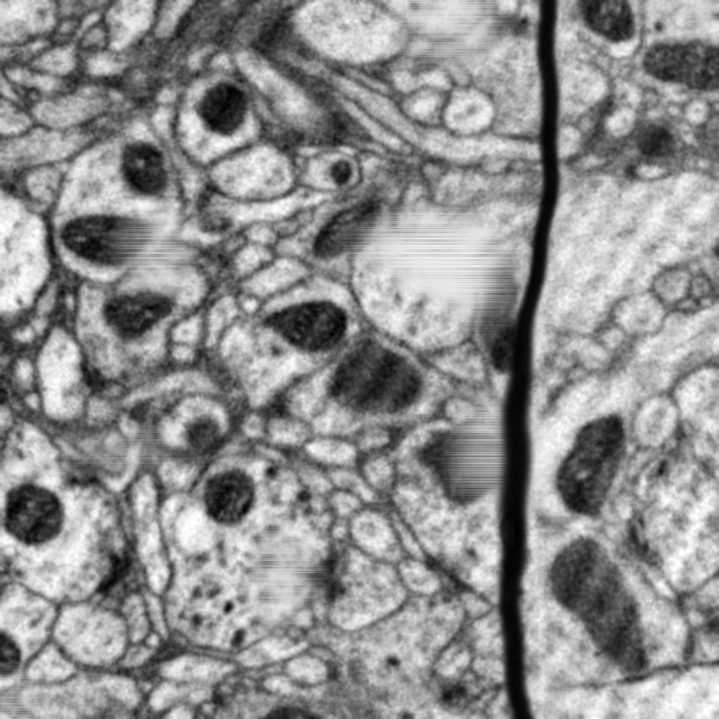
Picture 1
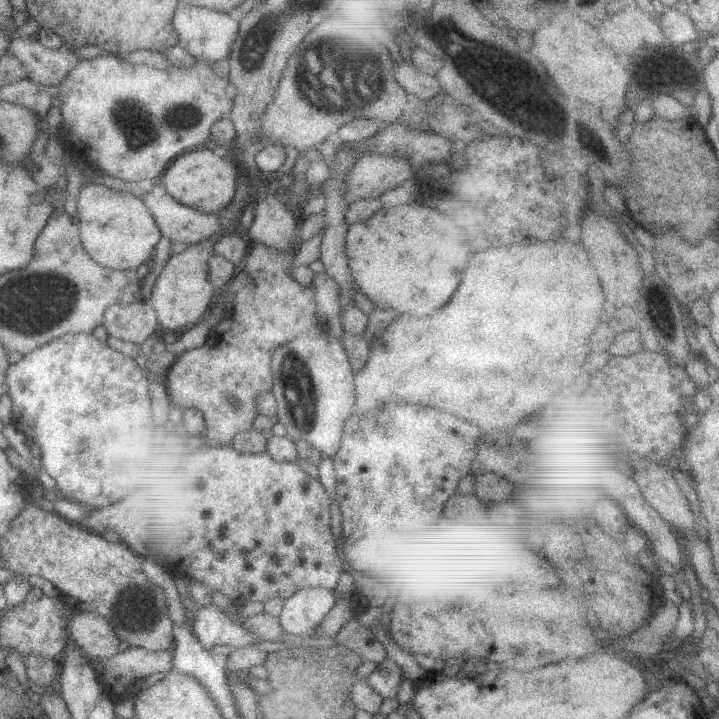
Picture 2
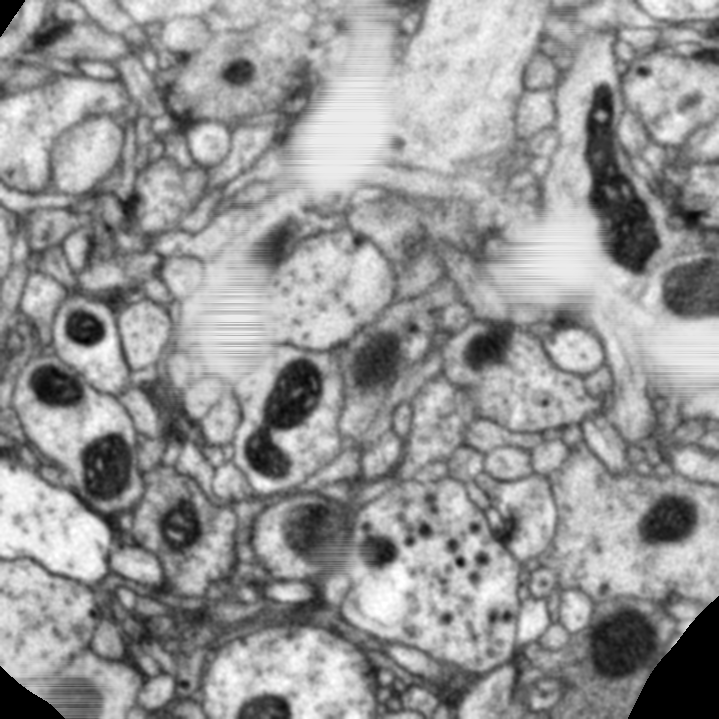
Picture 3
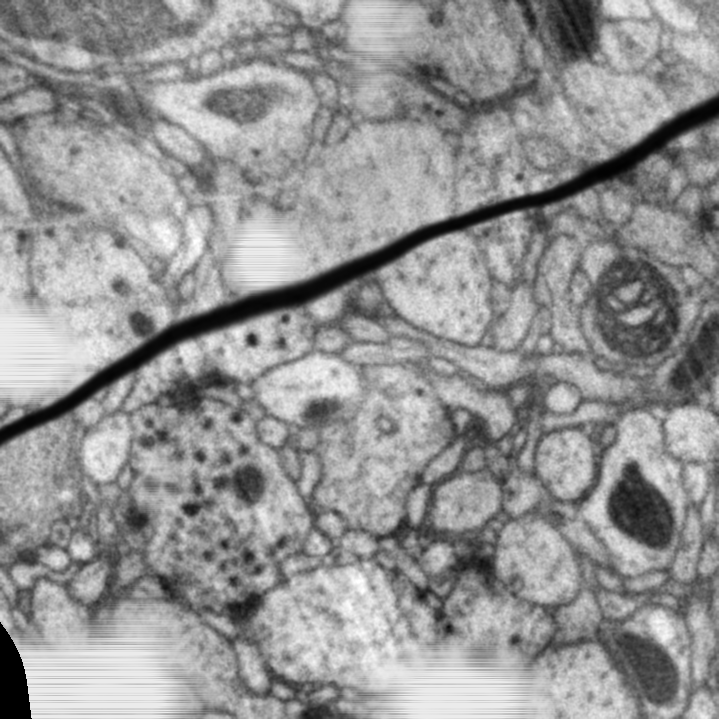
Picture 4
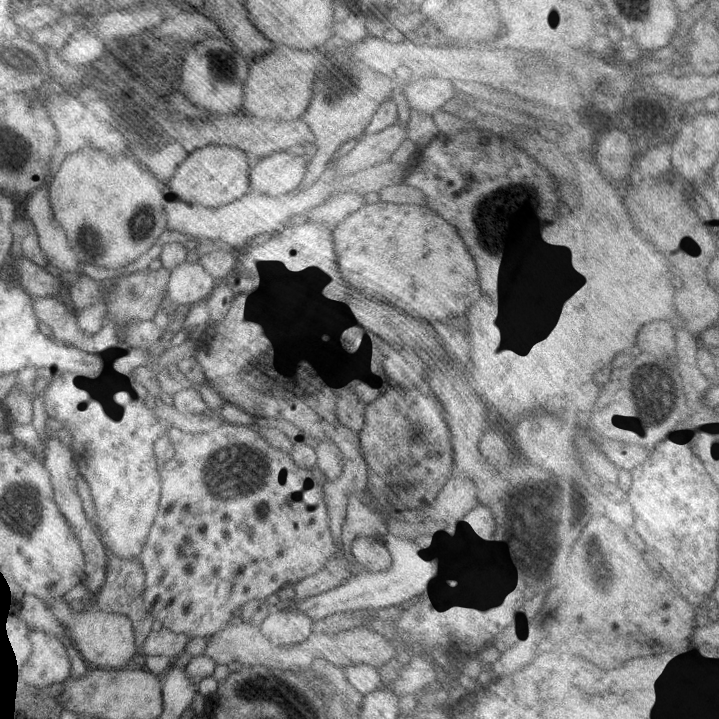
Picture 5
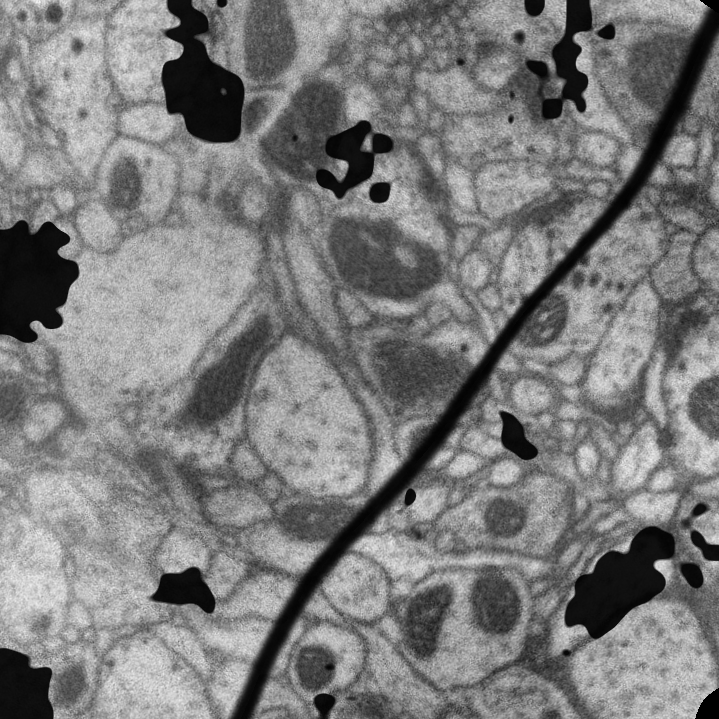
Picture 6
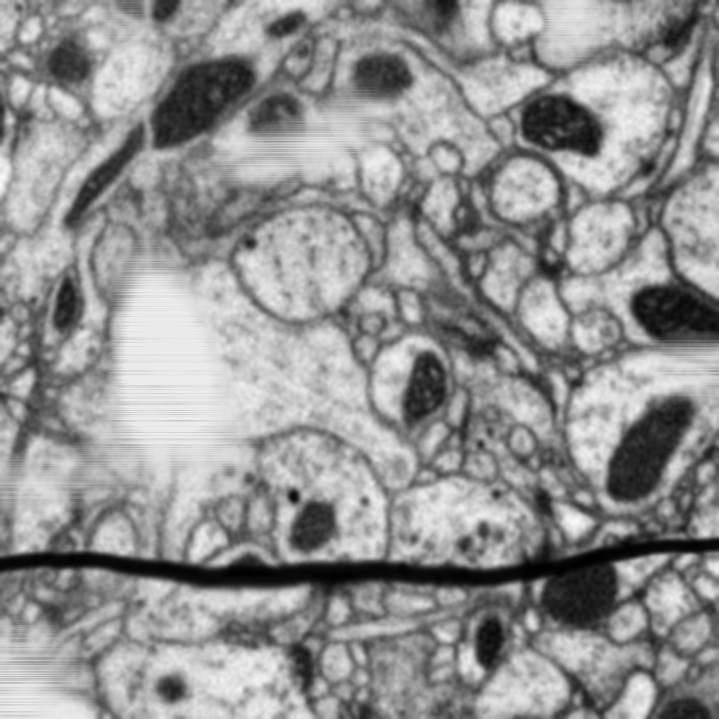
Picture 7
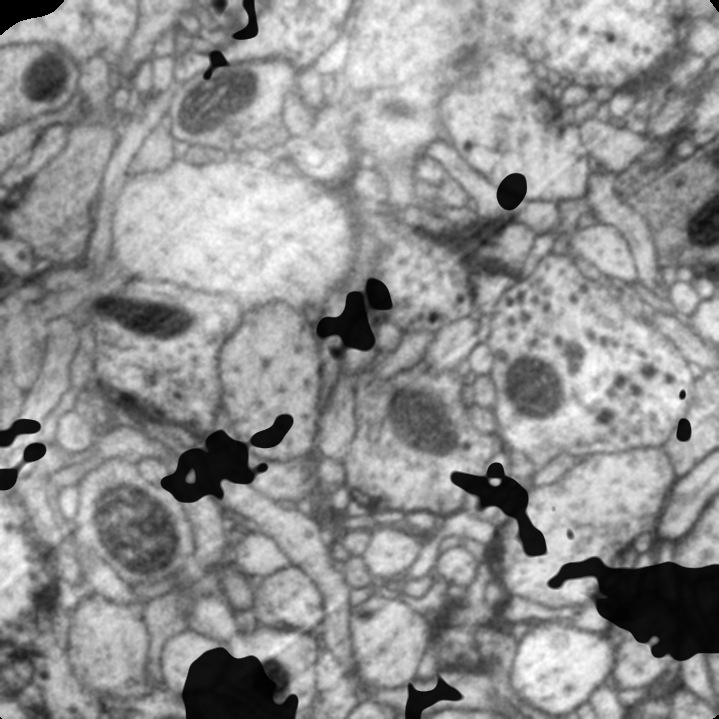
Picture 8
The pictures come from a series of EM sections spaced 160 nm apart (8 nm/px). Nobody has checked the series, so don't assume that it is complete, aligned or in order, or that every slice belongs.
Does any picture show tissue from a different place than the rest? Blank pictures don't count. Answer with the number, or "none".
none

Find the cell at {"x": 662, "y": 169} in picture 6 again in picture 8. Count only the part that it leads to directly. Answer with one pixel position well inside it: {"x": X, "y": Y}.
{"x": 608, "y": 208}

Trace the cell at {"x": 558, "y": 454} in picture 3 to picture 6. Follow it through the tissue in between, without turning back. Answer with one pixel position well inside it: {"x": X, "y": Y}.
{"x": 459, "y": 179}

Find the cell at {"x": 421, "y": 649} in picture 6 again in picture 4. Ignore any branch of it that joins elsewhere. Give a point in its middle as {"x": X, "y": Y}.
{"x": 530, "y": 558}

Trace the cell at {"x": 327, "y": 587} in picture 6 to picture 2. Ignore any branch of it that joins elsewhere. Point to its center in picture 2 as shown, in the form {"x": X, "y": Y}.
{"x": 200, "y": 180}

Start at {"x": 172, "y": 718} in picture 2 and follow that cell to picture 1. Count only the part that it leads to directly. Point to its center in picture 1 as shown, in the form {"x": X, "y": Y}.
{"x": 89, "y": 693}

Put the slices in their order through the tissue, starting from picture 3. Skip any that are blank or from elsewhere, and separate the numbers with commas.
3, 1, 6, 5, 8, 4, 2, 7

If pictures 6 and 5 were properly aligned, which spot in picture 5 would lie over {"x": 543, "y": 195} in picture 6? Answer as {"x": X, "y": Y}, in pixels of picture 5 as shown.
{"x": 308, "y": 585}

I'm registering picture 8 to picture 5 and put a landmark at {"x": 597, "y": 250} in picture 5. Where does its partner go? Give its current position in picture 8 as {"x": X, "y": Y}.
{"x": 130, "y": 248}

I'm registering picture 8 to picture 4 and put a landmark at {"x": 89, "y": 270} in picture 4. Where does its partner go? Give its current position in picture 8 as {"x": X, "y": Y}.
{"x": 484, "y": 89}

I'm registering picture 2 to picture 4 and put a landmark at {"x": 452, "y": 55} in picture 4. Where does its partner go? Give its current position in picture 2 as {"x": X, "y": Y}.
{"x": 653, "y": 207}

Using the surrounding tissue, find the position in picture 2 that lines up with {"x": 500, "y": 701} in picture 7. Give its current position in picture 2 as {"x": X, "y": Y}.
{"x": 217, "y": 717}

